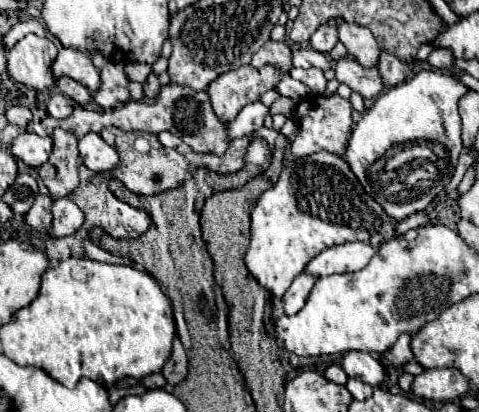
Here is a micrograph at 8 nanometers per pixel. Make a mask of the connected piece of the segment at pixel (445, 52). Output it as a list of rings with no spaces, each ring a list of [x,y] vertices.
[[[434,48],[426,60],[436,70],[450,70],[456,62],[456,56],[448,48]]]

